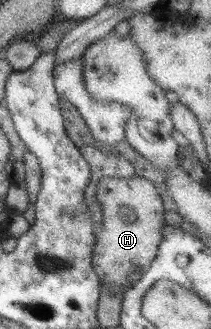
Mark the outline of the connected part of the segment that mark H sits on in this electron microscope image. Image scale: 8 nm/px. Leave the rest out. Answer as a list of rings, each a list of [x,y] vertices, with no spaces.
[[[140,176],[129,178],[102,177],[96,183],[96,199],[102,209],[102,221],[100,228],[95,231],[96,241],[92,250],[92,268],[98,276],[99,286],[106,288],[108,292],[120,290],[122,282],[126,282],[126,276],[134,272],[136,268],[144,269],[150,265],[158,249],[159,241],[162,241],[162,227],[165,227],[163,217],[163,204],[157,189],[151,181]]]

